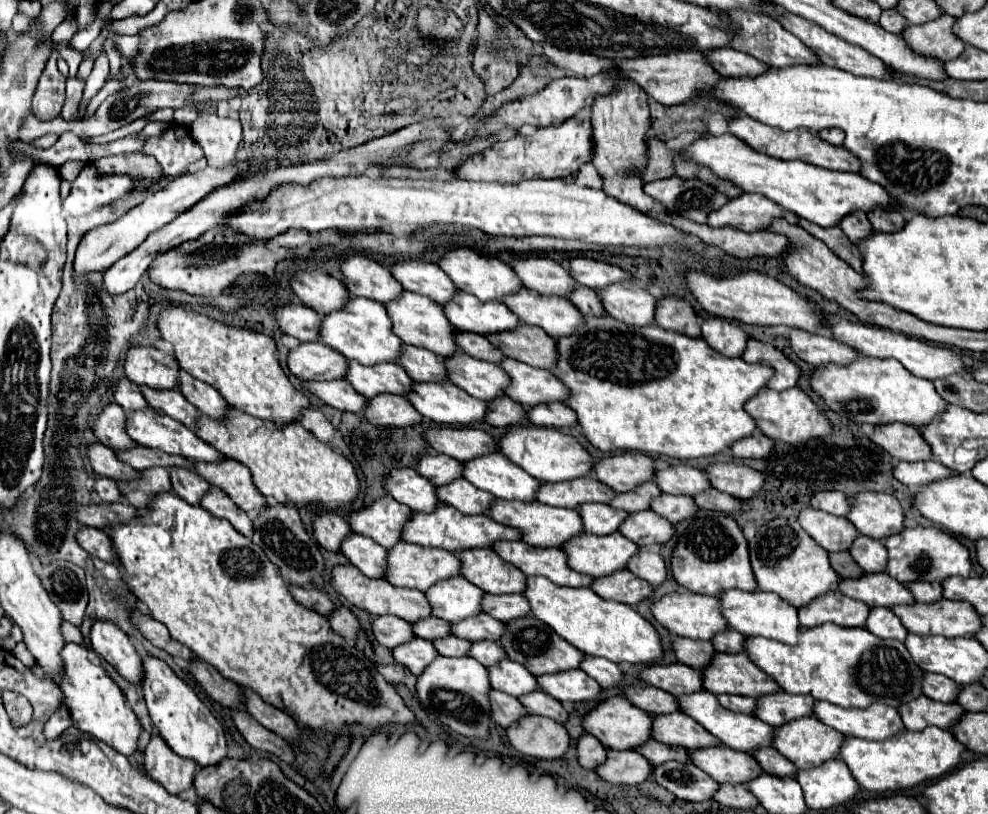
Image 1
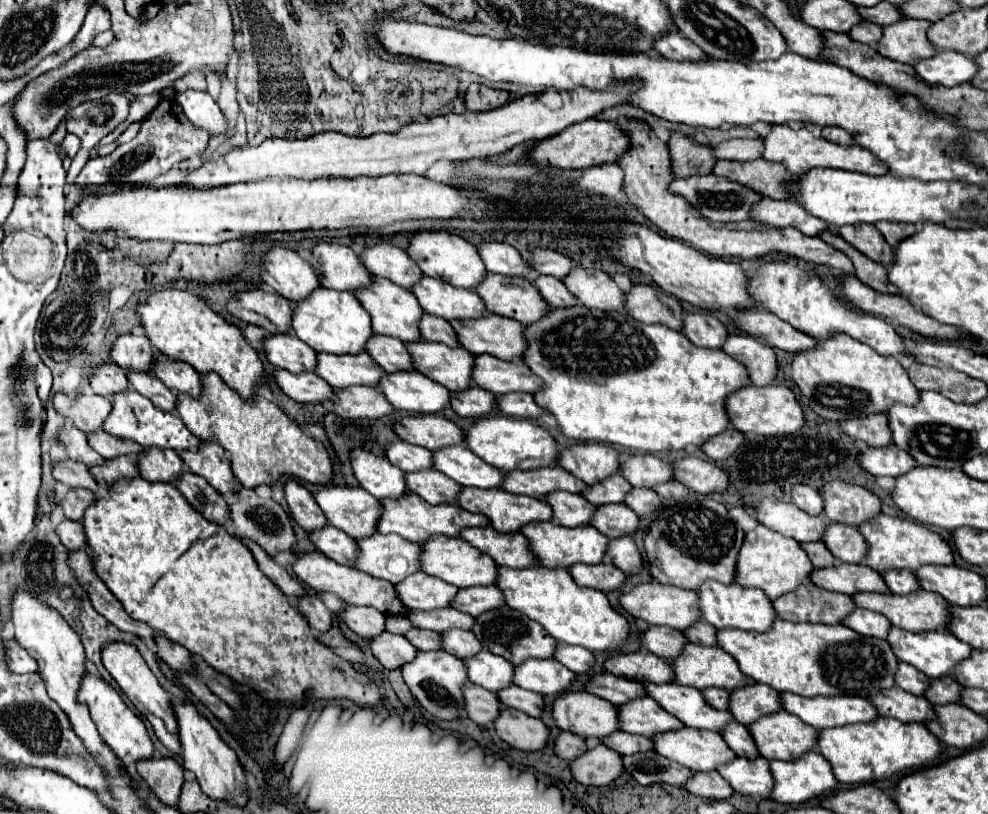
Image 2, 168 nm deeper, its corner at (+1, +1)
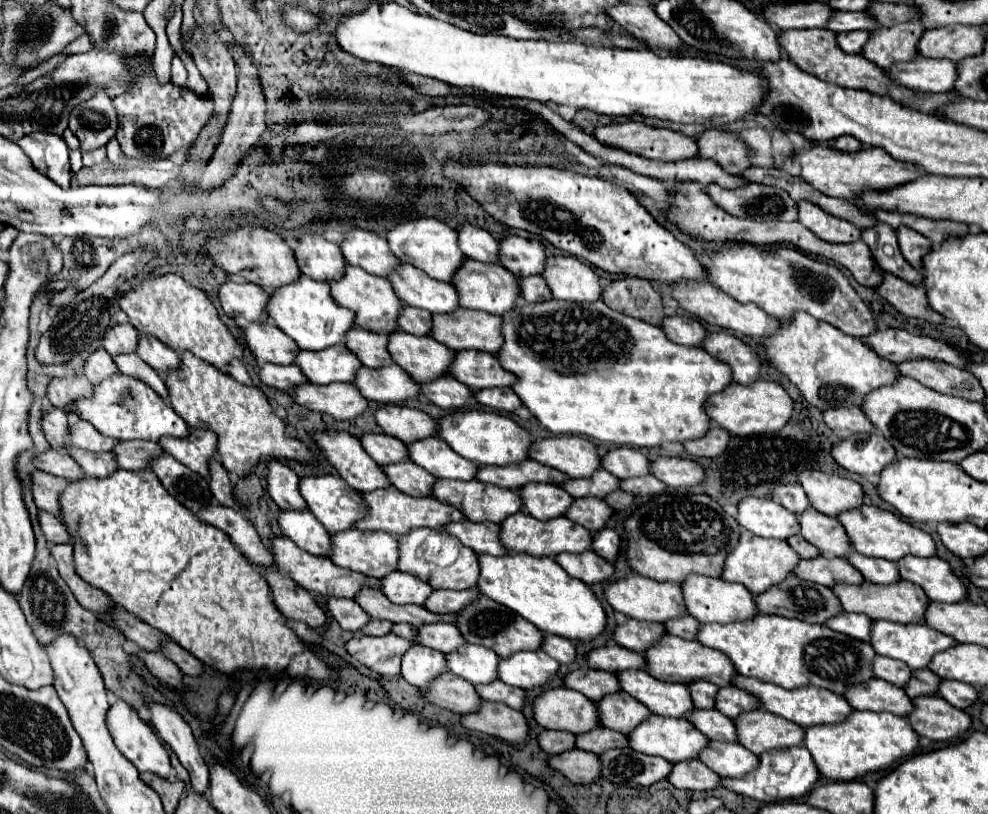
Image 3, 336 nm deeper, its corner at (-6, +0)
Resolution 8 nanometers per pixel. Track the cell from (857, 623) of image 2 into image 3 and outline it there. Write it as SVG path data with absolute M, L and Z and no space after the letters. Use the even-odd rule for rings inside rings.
M840 613L832 619L828 619L828 625L832 631L840 631L842 635L848 635L852 639L860 639L860 641L868 641L870 639L870 619L866 615L860 613Z

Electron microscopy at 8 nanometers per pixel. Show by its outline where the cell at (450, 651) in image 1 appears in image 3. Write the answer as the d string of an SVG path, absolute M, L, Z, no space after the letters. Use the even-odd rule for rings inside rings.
M394 623L394 625L392 625L392 633L398 635L398 637L404 637L404 639L408 639L408 641L412 641L414 635L416 635L416 627L406 625L406 623Z

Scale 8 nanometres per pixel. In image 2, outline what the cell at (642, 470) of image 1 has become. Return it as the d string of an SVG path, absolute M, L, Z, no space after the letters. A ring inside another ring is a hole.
M577 444L569 450L561 450L559 464L581 478L583 482L589 482L589 486L621 472L621 454L607 444Z

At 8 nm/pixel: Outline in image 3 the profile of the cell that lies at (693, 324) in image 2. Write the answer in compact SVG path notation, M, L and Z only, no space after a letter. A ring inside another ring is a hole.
M668 315L662 319L664 335L678 345L686 347L696 347L702 345L702 339L706 335L702 323L690 315Z

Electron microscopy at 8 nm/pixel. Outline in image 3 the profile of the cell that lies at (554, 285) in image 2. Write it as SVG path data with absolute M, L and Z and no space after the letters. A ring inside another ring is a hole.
M530 275L530 277L518 277L520 279L520 295L522 299L530 303L540 303L552 299L550 289L546 287L544 279L540 275Z

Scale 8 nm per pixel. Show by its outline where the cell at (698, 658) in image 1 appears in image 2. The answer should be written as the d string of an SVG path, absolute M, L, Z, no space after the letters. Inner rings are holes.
M653 626L643 634L643 646L649 648L653 654L681 654L687 638L683 632L673 630L669 626Z

